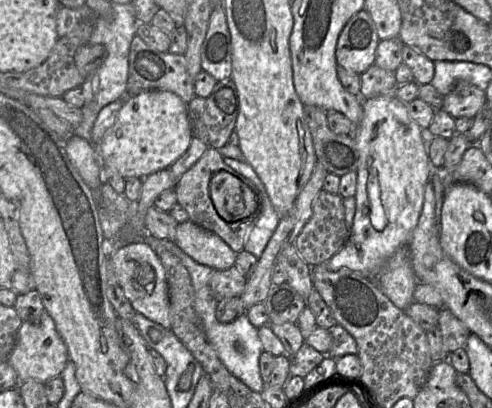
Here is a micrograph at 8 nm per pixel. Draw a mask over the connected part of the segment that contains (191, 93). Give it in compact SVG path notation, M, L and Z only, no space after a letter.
M135 35L130 46L127 95L135 96L150 90L173 92L187 105L196 96L194 81L189 75L188 63L184 54L153 50L139 36Z

